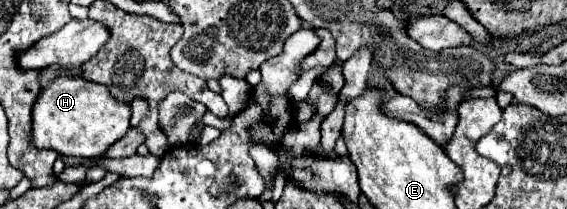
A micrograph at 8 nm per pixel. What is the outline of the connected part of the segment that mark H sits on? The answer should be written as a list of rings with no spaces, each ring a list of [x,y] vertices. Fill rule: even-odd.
[[[58,77],[48,87],[42,89],[38,95],[34,109],[32,109],[32,143],[38,149],[54,149],[60,155],[72,155],[72,157],[100,157],[104,151],[116,143],[124,133],[130,129],[130,117],[132,109],[130,105],[124,105],[124,101],[116,101],[112,93],[108,93],[106,85],[86,81],[84,77]]]

